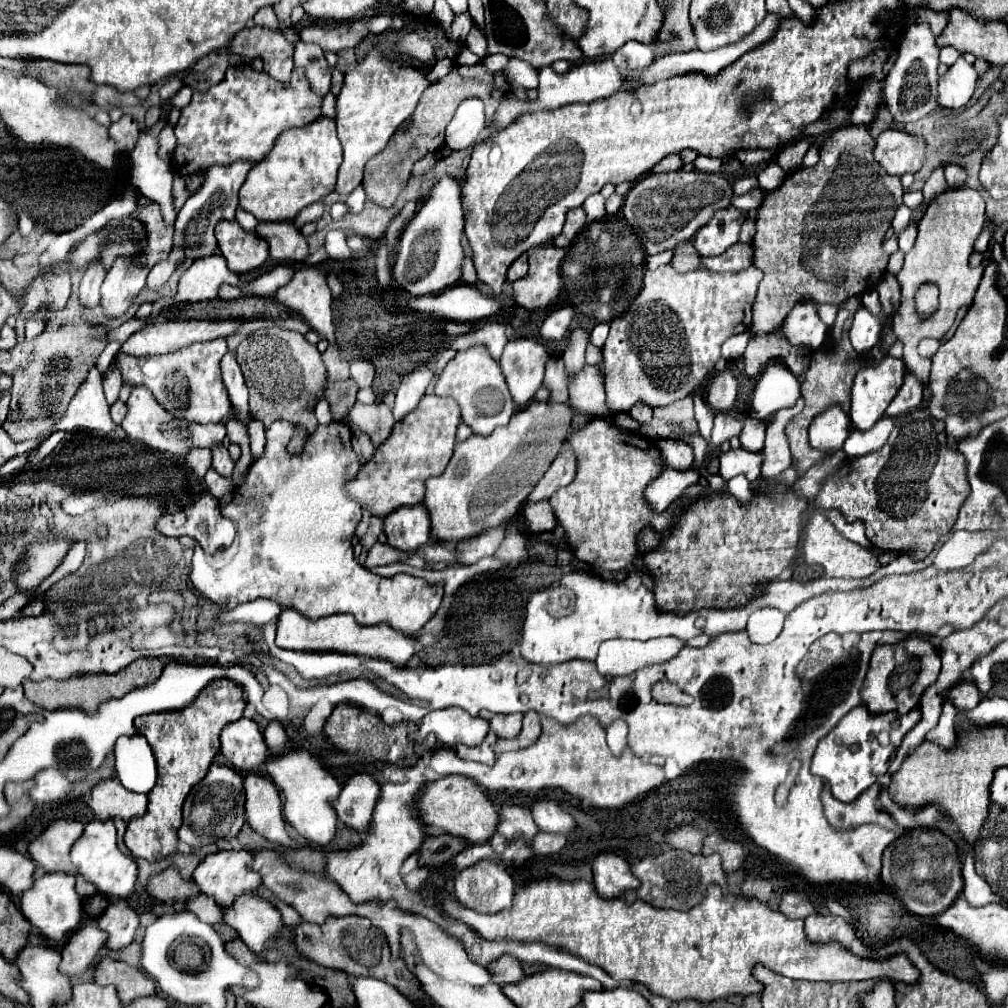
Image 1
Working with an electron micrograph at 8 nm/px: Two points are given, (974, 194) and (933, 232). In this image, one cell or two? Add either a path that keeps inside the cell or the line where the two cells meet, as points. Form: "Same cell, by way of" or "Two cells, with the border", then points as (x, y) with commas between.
Same cell, by way of (951, 201)

